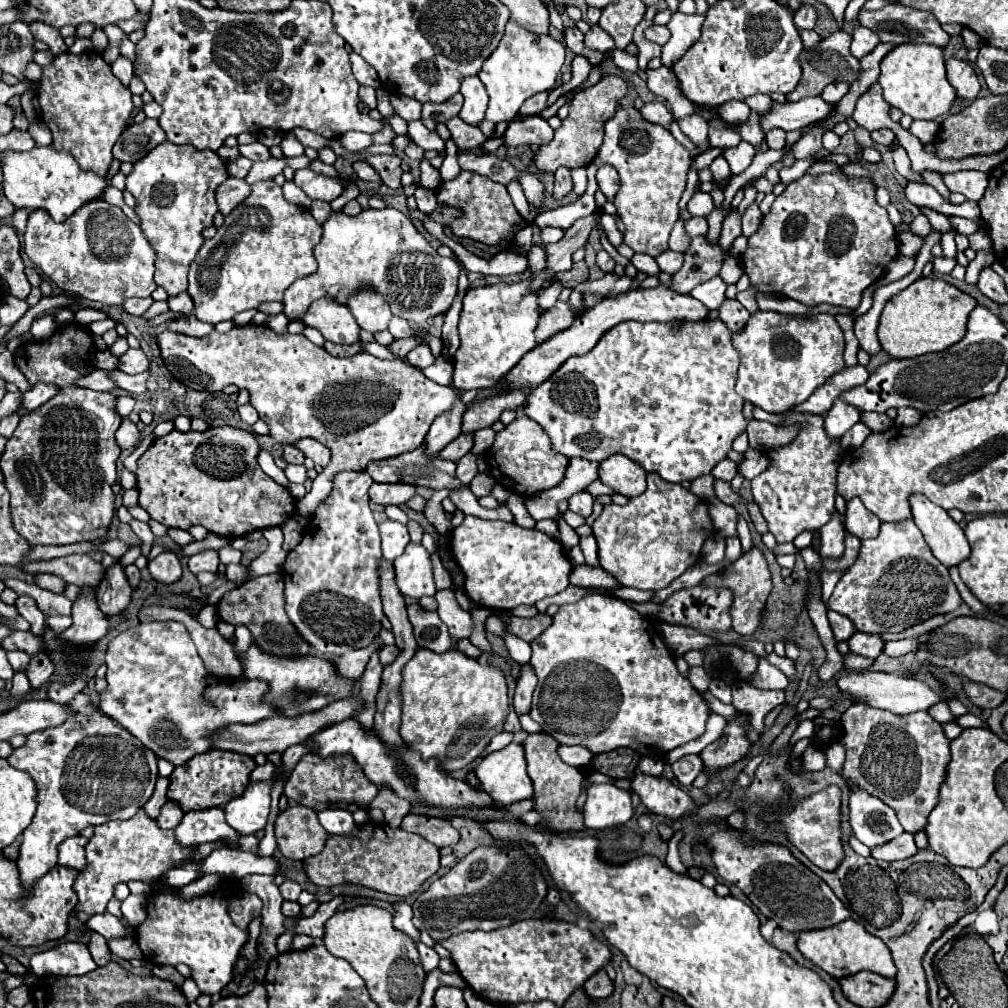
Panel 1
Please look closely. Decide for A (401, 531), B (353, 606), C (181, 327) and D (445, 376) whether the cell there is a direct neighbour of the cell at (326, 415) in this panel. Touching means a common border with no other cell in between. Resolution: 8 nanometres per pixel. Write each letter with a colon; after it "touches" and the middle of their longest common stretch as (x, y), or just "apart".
A: apart
B: touches (331, 486)
C: touches (189, 335)
D: touches (433, 381)

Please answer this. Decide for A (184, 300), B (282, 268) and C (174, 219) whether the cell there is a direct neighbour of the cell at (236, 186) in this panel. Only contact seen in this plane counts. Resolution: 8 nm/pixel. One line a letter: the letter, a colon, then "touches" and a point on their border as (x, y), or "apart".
A: apart
B: touches (240, 203)
C: touches (215, 192)

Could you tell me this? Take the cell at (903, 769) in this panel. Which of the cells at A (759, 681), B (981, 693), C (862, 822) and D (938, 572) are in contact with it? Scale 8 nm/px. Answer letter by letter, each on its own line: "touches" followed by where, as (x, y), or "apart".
A: apart
B: apart
C: touches (883, 803)
D: apart

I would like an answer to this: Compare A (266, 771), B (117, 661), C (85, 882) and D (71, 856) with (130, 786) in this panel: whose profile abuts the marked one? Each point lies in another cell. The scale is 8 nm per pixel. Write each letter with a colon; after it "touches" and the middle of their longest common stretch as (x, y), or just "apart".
A: apart
B: touches (127, 730)
C: touches (119, 819)
D: touches (60, 843)

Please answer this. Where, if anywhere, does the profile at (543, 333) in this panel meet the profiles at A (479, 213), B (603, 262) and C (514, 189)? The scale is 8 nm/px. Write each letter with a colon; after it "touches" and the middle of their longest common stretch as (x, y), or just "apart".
A: apart
B: apart
C: apart

